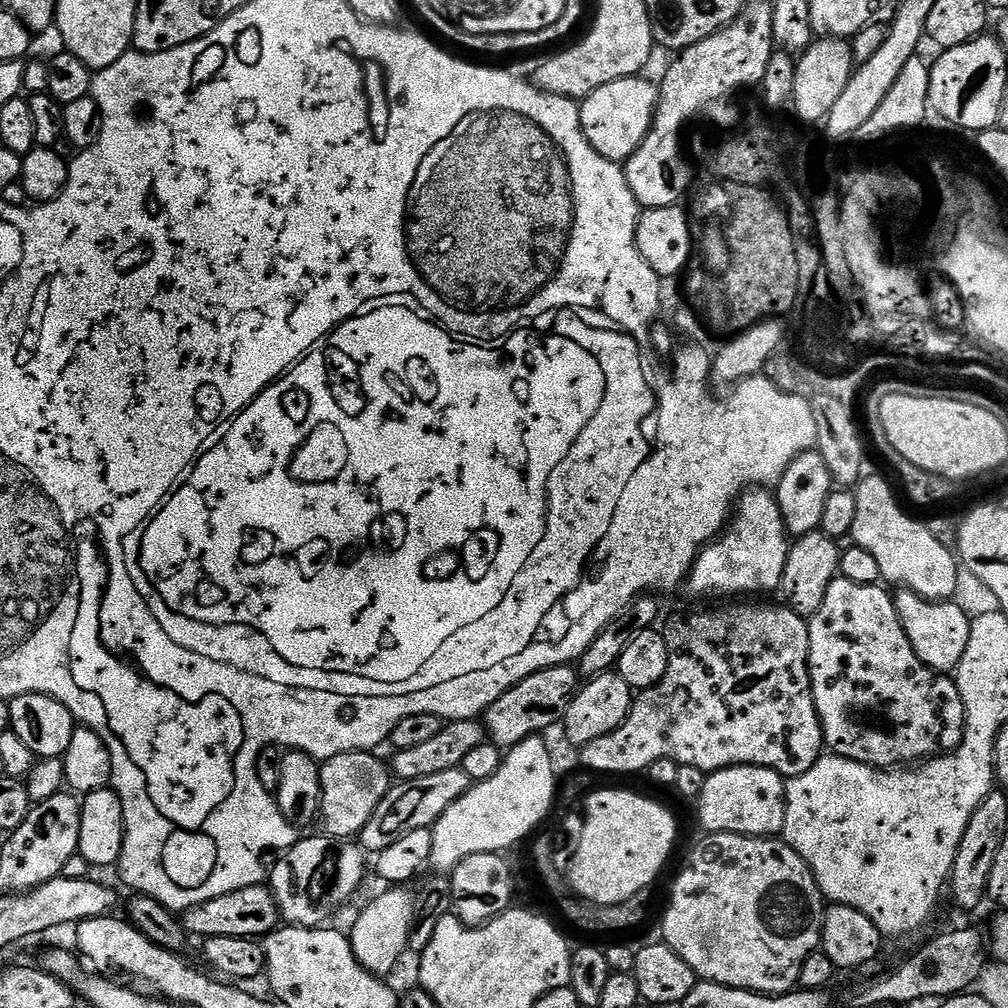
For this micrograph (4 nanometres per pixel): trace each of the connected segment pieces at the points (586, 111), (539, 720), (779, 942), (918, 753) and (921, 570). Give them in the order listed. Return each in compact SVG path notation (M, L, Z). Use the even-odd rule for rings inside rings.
M639 75L606 82L606 86L598 86L598 90L594 90L579 101L582 130L586 134L590 146L594 146L594 150L598 150L598 154L602 154L602 158L623 162L632 157L634 150L638 150L638 146L642 146L642 142L652 125L652 119L656 117L656 104L660 100L659 87L653 81L651 84L650 81L644 79L643 75Z
M567 664L530 674L525 680L506 690L502 698L495 700L484 712L482 727L487 739L497 744L501 750L507 750L526 738L541 735L548 726L563 721L566 710L578 691L576 680L578 681L577 669Z
M714 832L703 838L705 840L701 844L693 846L692 853L689 854L688 861L684 864L684 869L677 874L676 881L672 884L672 897L669 898L668 909L664 912L663 943L672 947L674 954L678 954L678 958L682 958L682 962L686 962L686 966L690 966L690 970L694 970L701 981L709 980L722 986L745 988L751 992L769 994L793 991L800 982L802 962L806 962L806 958L810 958L810 954L821 947L820 931L824 929L826 901L816 885L816 879L810 866L806 866L803 858L780 838L739 836L733 832Z
M837 575L826 589L826 598L822 598L822 606L808 620L810 634L810 650L808 651L808 678L812 689L812 697L816 703L816 713L824 731L824 742L827 751L834 756L850 758L854 762L869 764L872 768L896 770L901 766L912 766L934 756L943 756L952 752L962 742L964 737L964 707L962 698L958 694L958 686L951 675L935 672L926 667L914 654L914 646L910 646L910 638L906 638L906 630L902 630L902 622L898 618L898 610L893 593L880 584L859 584L850 582L844 576Z
M865 475L854 491L857 510L850 536L856 539L853 540L855 547L866 550L878 561L881 577L889 580L889 585L896 584L897 589L909 588L927 600L951 601L958 571L958 560L953 549L942 546L942 542L930 534L927 523L919 524L900 509L891 486L882 477Z

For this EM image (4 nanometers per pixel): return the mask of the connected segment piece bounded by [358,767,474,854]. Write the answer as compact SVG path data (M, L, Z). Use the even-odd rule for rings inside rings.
M463 767L442 770L442 774L430 774L426 778L414 778L413 780L401 780L393 783L391 790L378 802L374 814L370 814L370 822L360 832L358 843L365 853L375 854L386 850L402 838L402 834L410 834L410 830L422 830L431 828L442 818L462 794L466 794L472 788L474 781L464 773Z

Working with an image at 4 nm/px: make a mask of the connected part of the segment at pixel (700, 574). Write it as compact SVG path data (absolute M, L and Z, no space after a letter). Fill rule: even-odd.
M759 486L753 487L751 490L745 491L743 495L739 497L738 503L734 508L734 515L731 517L730 523L725 527L723 533L716 537L710 544L705 544L704 548L700 552L700 555L696 557L696 561L692 563L692 570L688 573L688 579L686 581L686 588L689 588L696 596L728 596L724 598L748 598L751 592L776 592L779 589L782 582L782 574L786 570L786 558L788 557L788 550L790 547L790 537L788 531L784 529L784 523L782 522L782 514L778 510L776 505L776 497L771 491L765 490Z

